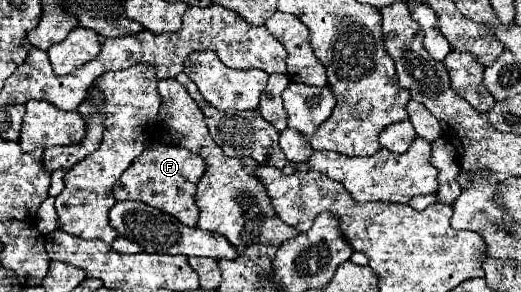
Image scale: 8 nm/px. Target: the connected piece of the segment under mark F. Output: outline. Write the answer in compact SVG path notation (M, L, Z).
M154 140L144 148L144 152L124 170L112 194L116 200L140 200L152 208L158 208L174 218L178 218L186 226L196 226L198 222L198 206L194 202L194 192L200 176L206 170L206 162L180 146L164 146Z

